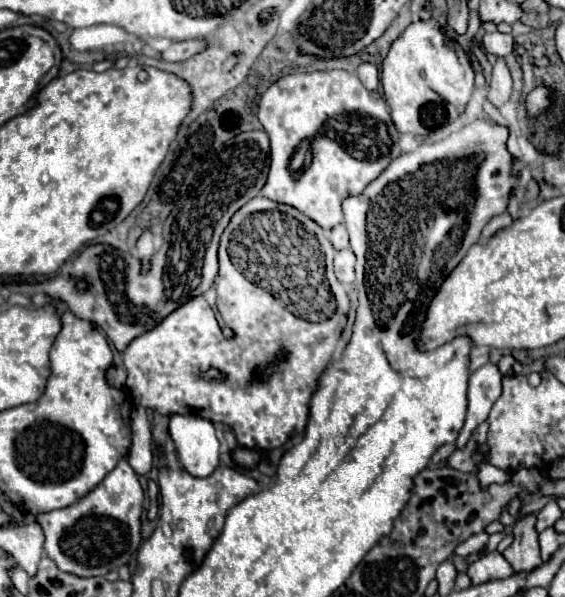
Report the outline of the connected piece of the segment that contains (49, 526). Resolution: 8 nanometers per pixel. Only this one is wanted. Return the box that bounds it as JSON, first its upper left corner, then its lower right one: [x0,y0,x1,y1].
[37,460,145,578]

